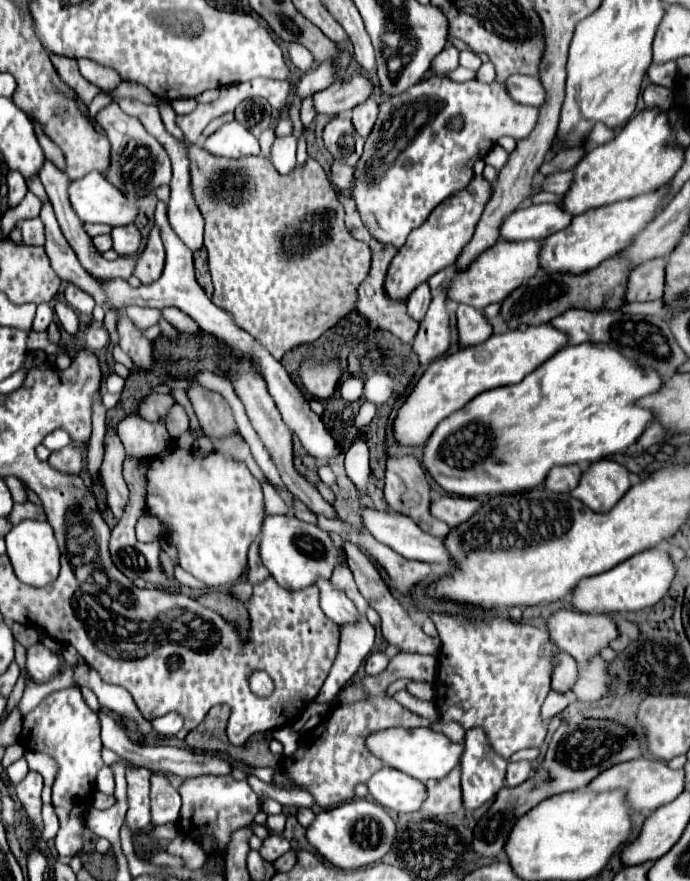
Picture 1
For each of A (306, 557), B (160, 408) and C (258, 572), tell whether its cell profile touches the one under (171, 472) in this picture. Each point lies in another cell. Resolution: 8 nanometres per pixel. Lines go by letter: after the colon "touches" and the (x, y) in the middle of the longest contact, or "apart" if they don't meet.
A: touches (261, 526)
B: apart
C: touches (247, 554)

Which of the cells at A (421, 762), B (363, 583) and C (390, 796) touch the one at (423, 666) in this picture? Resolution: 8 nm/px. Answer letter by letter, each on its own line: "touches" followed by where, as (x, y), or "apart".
A: touches (388, 728)
B: touches (418, 652)
C: touches (373, 774)

